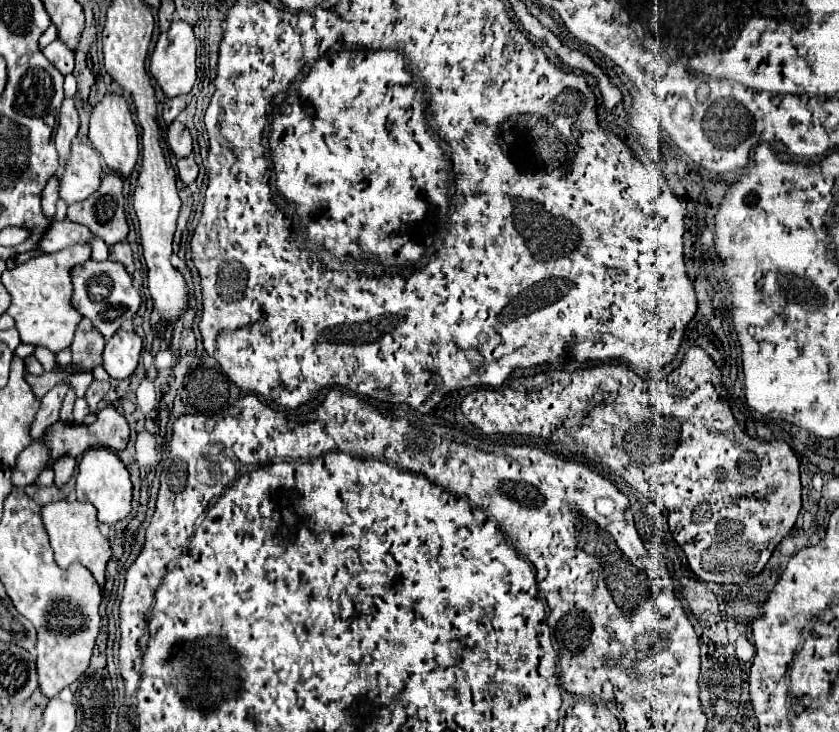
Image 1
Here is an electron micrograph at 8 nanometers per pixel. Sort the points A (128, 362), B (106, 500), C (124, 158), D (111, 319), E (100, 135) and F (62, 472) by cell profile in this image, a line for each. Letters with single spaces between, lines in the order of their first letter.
A
B
C E
D
F

